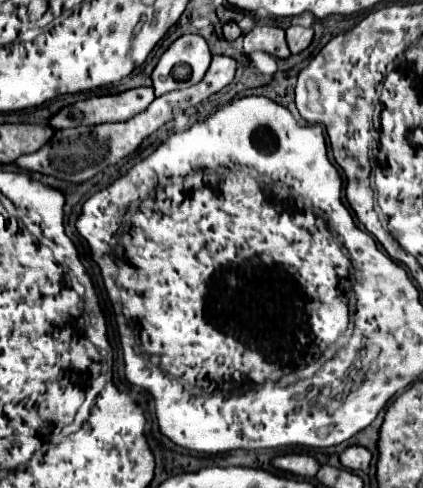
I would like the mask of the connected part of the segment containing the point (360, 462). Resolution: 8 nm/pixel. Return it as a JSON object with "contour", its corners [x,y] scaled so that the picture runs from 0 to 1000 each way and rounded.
{"contour":[[[827,914],[804,930],[804,947],[823,963],[856,963],[865,967],[879,947],[879,926],[861,914]]]}

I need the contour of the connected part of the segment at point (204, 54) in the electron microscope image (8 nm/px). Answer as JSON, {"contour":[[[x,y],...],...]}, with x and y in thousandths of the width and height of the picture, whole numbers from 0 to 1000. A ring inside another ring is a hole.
{"contour":[[[435,70],[402,90],[359,148],[369,197],[407,184],[449,180],[473,168],[496,139],[501,111],[492,90],[468,70]]]}

